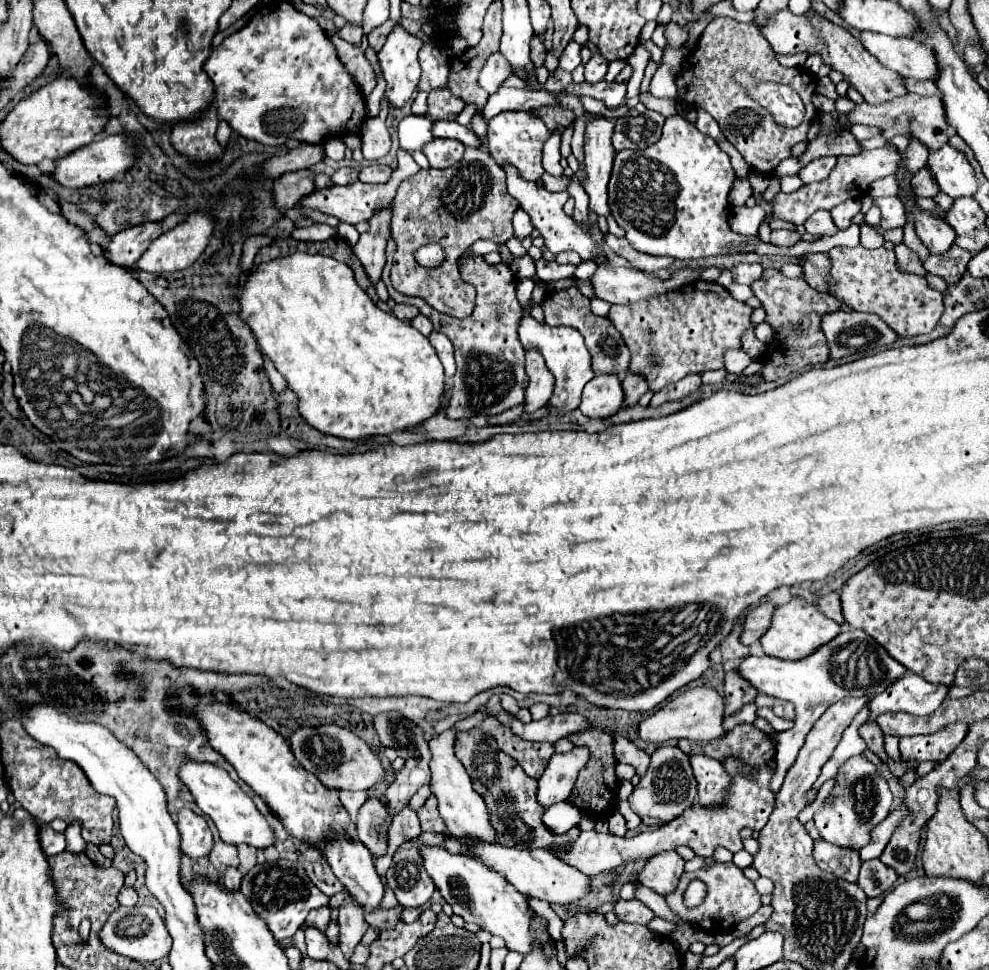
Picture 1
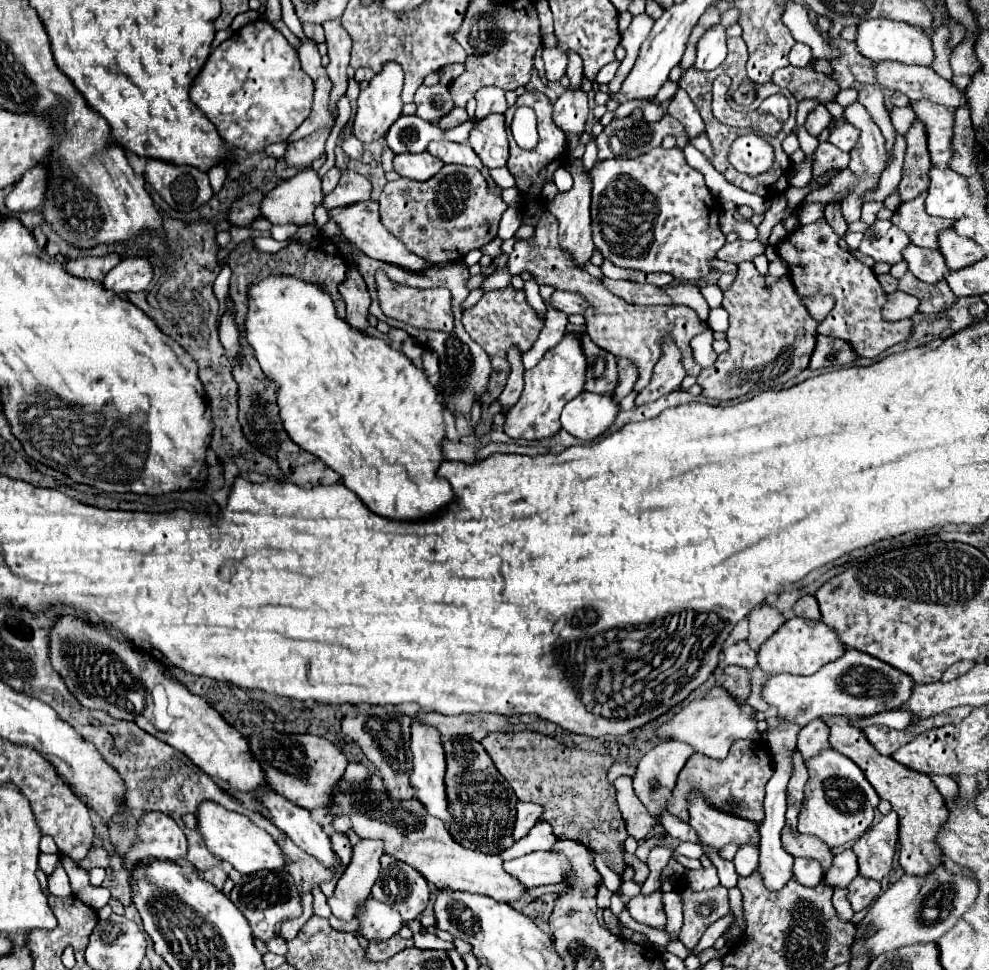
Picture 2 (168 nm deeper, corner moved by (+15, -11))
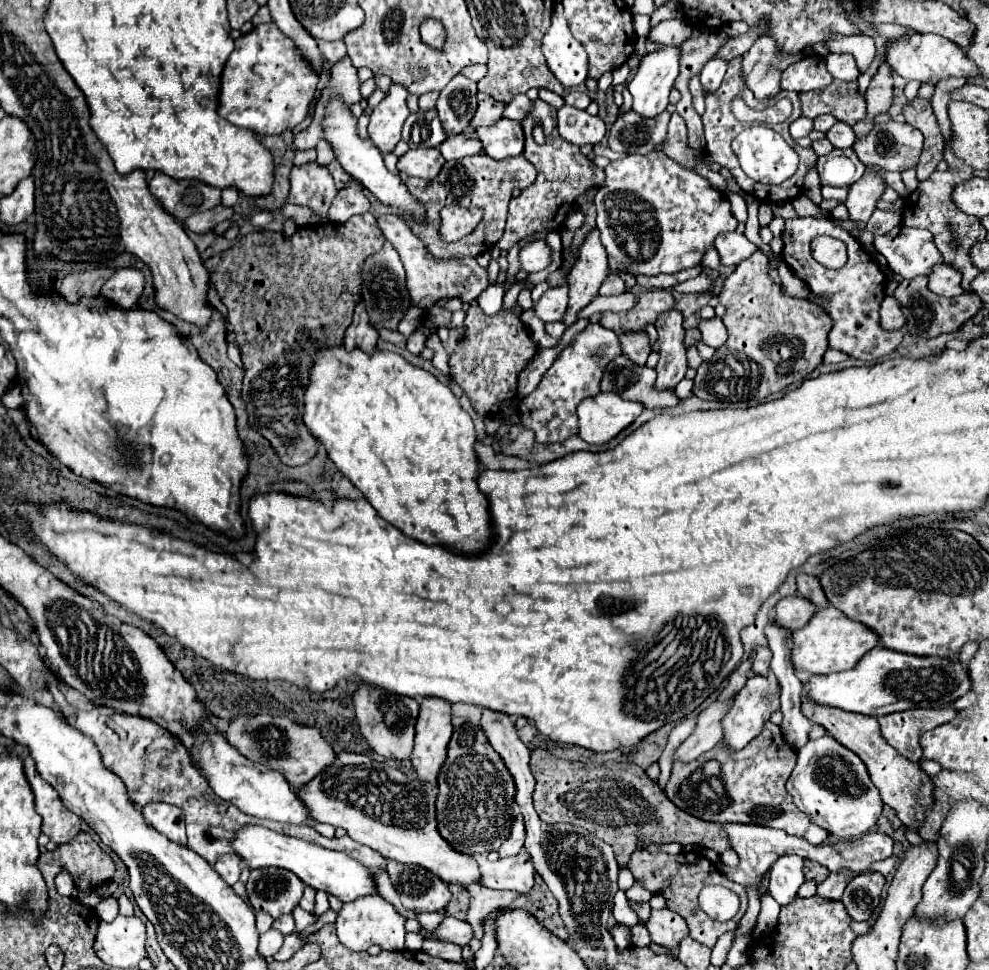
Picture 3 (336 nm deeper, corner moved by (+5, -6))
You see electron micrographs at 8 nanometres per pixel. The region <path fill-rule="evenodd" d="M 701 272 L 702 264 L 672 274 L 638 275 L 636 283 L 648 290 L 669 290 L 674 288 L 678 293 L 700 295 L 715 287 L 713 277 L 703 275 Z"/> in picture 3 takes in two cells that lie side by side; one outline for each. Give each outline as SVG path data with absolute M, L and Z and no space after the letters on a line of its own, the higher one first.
M702 264L672 274L660 274L657 276L638 275L636 283L648 290L669 290L678 283L697 277L701 272Z
M700 274L693 279L688 279L683 283L674 285L672 288L674 288L678 293L700 295L703 292L709 292L711 289L713 289L713 287L715 287L713 277Z

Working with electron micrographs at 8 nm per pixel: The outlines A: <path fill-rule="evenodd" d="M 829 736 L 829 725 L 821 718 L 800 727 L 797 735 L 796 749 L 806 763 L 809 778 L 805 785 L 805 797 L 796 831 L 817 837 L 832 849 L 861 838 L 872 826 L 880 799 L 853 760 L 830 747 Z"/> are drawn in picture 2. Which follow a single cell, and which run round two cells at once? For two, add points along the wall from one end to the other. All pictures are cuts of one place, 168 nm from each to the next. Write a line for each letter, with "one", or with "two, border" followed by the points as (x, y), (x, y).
A: two, border (829, 748), (821, 750), (805, 762)

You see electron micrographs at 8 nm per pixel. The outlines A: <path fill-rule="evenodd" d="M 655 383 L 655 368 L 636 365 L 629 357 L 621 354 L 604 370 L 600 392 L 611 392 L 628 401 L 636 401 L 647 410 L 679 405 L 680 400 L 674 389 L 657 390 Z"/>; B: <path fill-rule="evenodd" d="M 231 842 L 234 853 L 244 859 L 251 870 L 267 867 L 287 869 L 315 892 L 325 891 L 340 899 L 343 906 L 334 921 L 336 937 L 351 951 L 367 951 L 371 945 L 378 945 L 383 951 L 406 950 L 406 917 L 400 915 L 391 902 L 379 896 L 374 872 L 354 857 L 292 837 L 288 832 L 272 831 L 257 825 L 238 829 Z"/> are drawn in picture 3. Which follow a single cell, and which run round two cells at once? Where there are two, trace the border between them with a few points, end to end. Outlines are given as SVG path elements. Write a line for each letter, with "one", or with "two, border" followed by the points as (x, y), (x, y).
A: one
B: two, border (377, 894), (359, 895), (343, 904)

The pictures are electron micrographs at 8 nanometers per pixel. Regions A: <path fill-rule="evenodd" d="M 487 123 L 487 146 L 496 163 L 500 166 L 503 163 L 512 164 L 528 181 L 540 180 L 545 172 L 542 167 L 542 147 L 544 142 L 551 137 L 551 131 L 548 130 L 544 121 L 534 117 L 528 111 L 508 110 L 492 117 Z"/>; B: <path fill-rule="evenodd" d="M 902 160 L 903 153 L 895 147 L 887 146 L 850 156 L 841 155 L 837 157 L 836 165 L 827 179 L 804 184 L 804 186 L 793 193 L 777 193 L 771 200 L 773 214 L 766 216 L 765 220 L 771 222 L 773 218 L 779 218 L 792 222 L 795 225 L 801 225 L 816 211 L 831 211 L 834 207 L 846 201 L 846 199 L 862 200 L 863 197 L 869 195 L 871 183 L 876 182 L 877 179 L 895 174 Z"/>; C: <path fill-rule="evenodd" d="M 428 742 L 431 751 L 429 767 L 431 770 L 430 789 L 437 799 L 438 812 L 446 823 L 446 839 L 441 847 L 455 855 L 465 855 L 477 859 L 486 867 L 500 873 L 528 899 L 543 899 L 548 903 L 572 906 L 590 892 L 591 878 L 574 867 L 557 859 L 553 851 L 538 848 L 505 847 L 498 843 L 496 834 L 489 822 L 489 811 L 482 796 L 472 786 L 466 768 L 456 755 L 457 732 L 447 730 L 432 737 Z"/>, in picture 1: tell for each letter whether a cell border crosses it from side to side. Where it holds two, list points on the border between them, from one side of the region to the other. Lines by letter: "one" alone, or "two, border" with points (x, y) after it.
A: one
B: one
C: two, border (448, 834), (450, 833), (464, 841), (471, 839), (495, 841)

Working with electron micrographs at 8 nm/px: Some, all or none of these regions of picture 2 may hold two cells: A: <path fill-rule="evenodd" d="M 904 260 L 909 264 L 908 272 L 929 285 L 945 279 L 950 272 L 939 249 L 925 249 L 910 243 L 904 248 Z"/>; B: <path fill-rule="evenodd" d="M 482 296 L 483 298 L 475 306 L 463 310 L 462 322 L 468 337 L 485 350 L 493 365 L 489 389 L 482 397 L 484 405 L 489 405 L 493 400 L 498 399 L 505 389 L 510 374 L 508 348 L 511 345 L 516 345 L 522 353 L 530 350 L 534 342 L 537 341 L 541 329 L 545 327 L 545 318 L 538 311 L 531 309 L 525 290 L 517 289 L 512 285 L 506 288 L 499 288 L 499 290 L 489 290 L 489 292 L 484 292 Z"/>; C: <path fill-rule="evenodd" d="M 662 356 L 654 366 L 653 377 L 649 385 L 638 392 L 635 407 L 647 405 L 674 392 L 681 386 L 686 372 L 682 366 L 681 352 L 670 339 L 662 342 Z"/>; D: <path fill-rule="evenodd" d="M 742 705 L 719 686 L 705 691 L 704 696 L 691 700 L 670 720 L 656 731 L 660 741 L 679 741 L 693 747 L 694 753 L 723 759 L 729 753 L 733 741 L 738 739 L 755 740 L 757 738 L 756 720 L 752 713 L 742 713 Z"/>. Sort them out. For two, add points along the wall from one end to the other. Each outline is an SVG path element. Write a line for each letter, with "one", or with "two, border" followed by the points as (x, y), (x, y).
A: one
B: one
C: one
D: one

